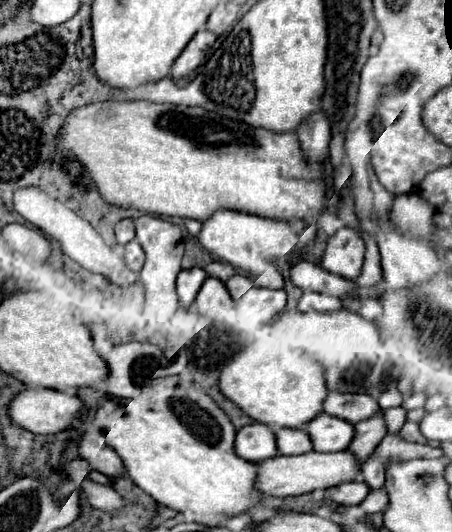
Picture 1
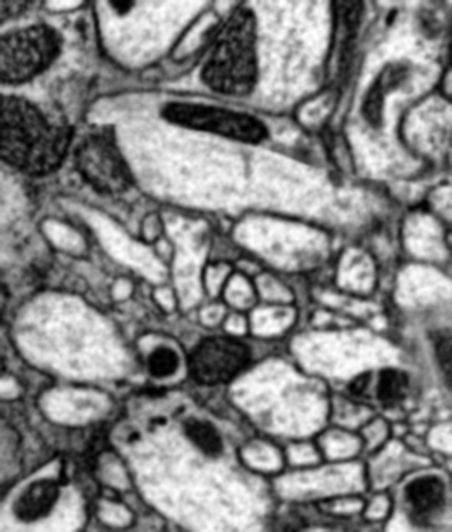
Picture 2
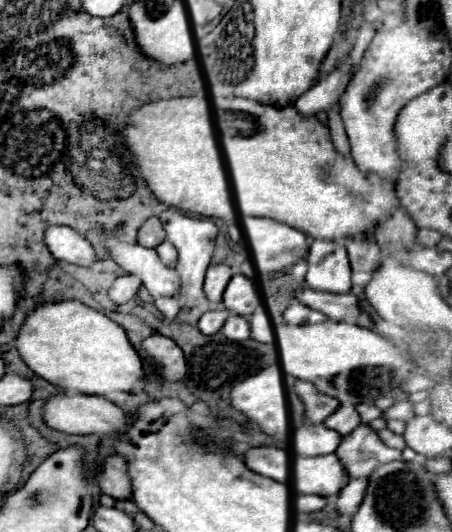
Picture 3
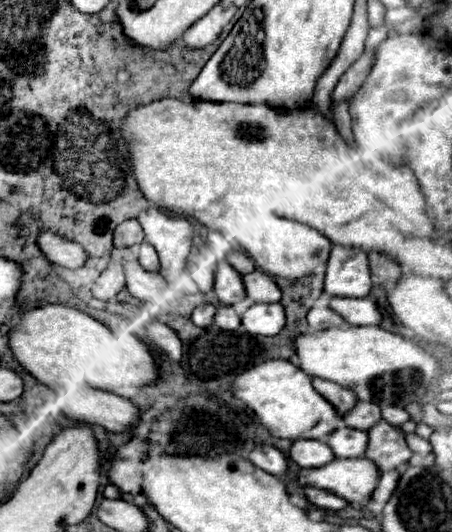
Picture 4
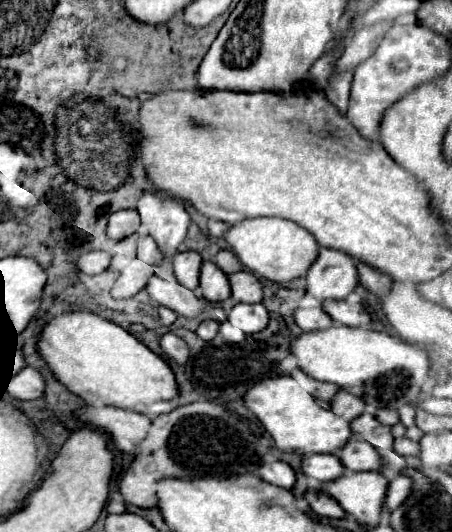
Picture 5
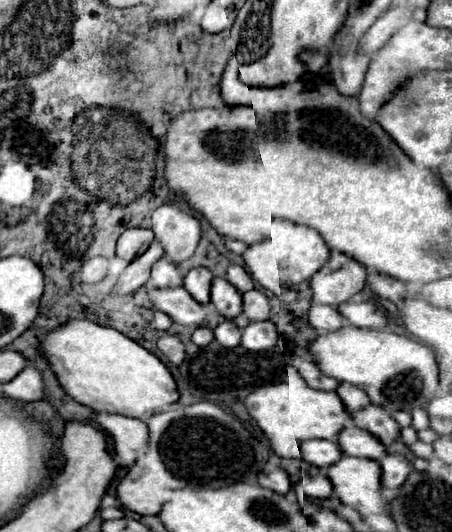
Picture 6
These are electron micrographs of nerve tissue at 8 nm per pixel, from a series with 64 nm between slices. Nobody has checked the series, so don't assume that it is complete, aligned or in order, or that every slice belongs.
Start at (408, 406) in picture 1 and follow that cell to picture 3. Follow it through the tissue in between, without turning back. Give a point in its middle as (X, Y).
(402, 410)

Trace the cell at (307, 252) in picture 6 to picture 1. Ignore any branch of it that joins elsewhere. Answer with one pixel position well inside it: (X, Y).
(259, 245)

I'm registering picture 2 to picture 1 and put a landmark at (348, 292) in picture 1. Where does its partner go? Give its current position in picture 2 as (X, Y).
(359, 306)

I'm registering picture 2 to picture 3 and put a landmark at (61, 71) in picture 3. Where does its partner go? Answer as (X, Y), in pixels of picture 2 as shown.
(35, 63)

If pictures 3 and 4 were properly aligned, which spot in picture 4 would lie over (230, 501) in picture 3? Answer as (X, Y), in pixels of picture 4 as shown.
(225, 491)

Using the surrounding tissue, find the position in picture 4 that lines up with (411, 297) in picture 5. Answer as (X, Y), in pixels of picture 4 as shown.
(426, 300)

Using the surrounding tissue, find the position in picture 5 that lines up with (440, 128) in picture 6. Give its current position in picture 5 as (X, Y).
(433, 131)

